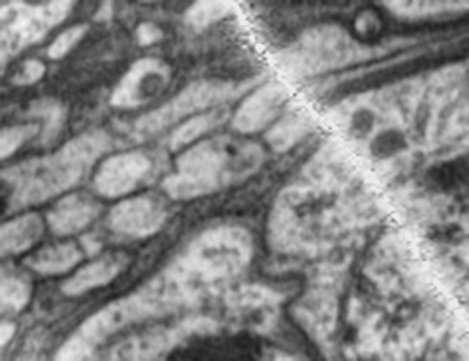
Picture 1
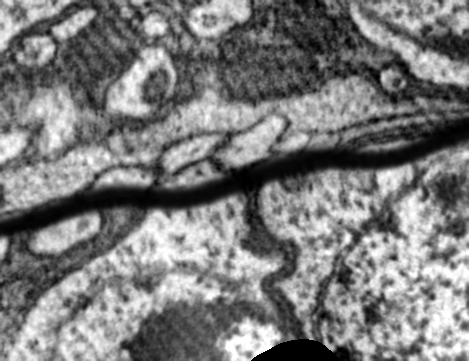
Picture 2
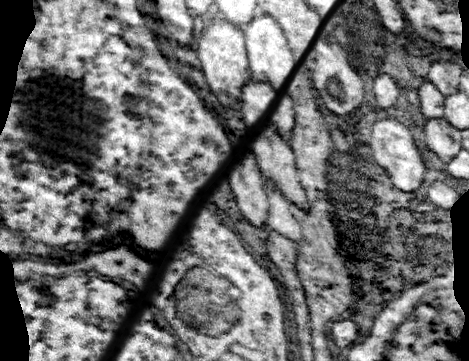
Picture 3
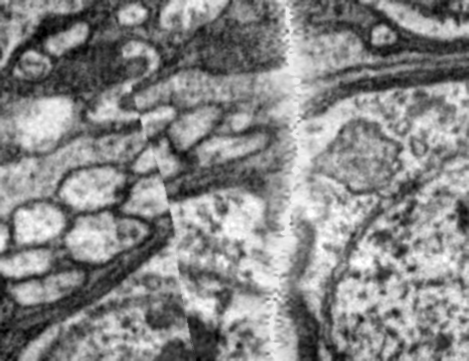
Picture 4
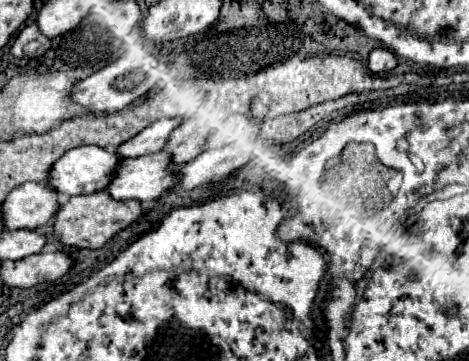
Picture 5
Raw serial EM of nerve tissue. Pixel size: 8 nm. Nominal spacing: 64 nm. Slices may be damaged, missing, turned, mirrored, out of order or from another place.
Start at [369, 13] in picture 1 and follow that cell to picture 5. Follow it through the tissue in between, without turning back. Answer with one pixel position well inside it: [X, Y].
[380, 61]

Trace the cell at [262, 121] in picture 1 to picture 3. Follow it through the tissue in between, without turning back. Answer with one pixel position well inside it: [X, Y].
[271, 154]

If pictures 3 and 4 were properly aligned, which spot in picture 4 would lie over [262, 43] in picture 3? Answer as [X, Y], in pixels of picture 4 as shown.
[98, 190]

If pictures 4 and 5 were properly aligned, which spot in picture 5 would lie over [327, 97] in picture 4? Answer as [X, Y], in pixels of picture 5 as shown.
[327, 118]

